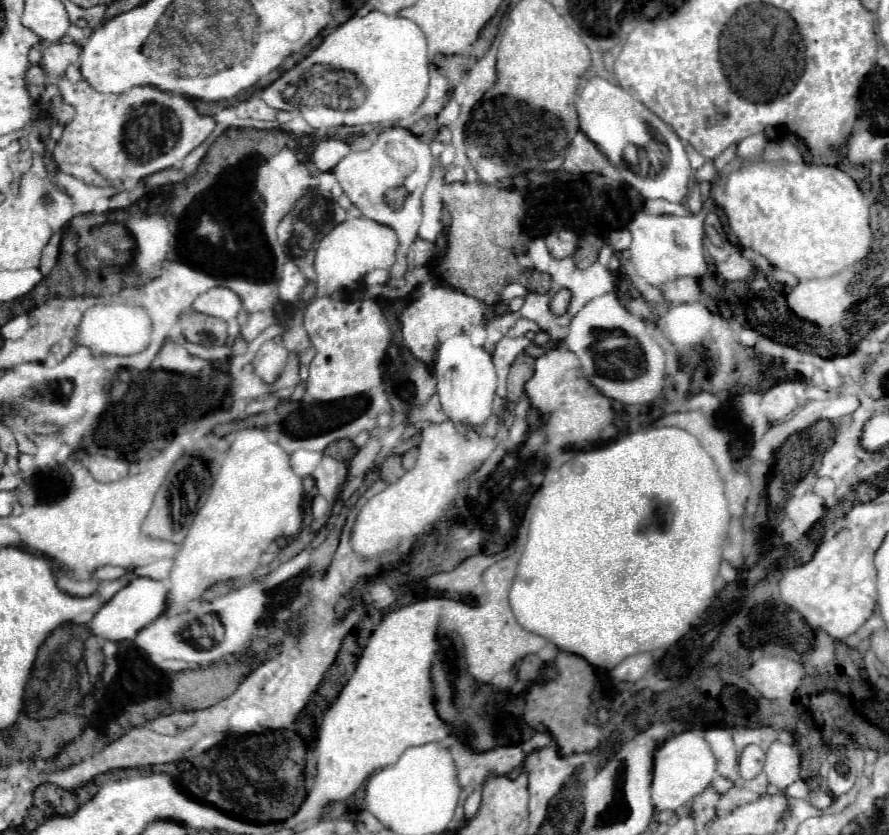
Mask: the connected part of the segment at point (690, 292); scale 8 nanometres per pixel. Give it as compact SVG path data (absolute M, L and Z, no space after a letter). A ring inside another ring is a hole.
M678 278L662 286L662 298L670 304L696 302L700 298L700 286L694 278Z

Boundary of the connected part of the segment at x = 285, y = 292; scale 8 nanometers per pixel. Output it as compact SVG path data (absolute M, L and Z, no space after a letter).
M288 260L284 264L284 270L282 270L280 280L278 280L278 296L280 296L280 300L296 304L300 300L300 290L304 288L304 284L306 284L304 274Z

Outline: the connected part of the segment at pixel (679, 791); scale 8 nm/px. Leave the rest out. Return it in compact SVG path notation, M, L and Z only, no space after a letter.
M686 730L670 740L654 756L654 776L652 776L652 802L656 810L680 810L694 796L710 786L716 774L716 758L704 738L702 730Z

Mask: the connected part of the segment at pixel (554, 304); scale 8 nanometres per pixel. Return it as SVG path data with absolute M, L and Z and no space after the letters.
M558 290L556 294L552 294L550 298L550 312L552 316L564 316L566 314L566 308L568 308L568 302L570 302L570 292L568 290Z

